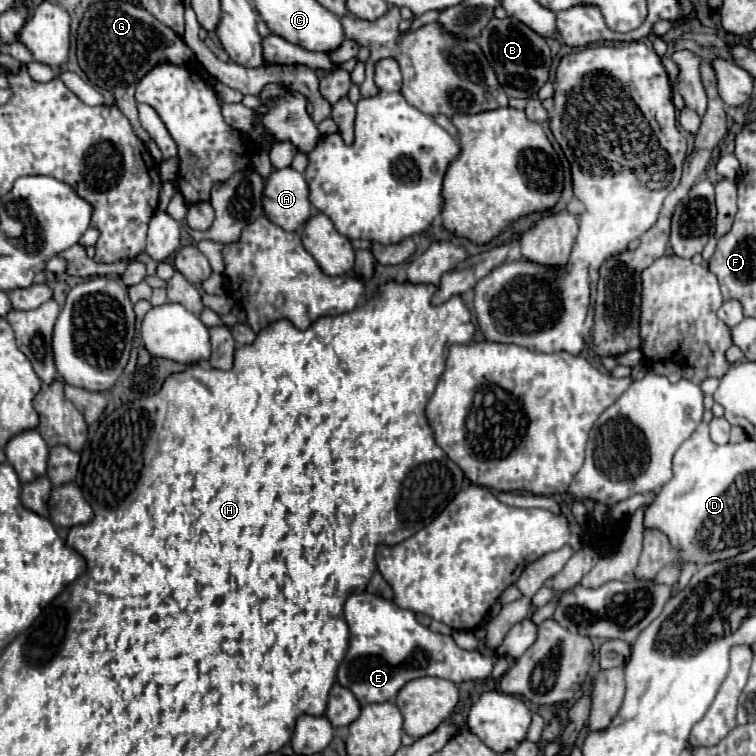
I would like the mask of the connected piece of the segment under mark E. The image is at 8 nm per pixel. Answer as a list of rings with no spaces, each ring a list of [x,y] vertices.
[[[369,592],[353,594],[347,598],[345,620],[351,636],[349,650],[337,670],[337,682],[351,690],[361,706],[391,700],[409,680],[421,676],[439,676],[461,684],[469,680],[485,680],[493,668],[489,654],[459,648],[451,636],[443,636],[421,626],[411,610],[403,610],[395,602],[383,600],[381,596]]]

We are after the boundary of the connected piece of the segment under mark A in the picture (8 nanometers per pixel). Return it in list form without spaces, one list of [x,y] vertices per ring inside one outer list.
[[[293,168],[273,170],[263,190],[265,216],[287,232],[295,232],[311,218],[309,186]]]

